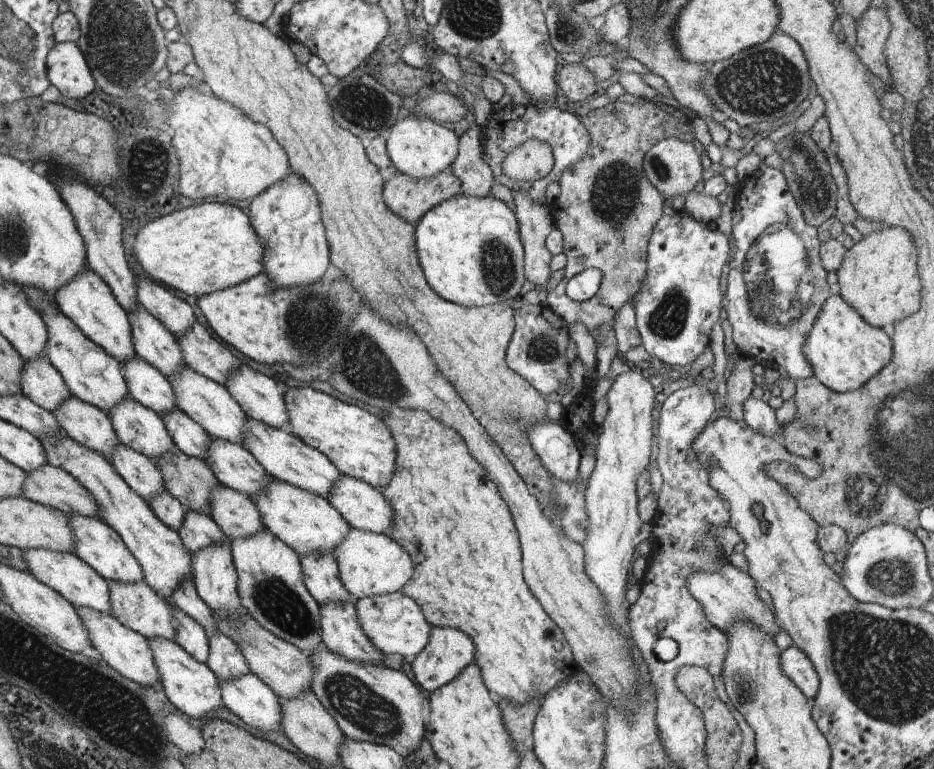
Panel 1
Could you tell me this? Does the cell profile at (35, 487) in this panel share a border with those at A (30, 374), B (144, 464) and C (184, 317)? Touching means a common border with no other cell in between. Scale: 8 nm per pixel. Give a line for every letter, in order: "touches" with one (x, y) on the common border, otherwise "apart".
A: apart
B: apart
C: apart

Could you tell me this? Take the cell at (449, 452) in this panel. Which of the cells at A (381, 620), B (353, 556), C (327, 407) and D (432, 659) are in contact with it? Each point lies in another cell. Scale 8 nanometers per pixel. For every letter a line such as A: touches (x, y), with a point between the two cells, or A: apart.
A: touches (418, 604)
B: touches (407, 553)
C: touches (394, 448)
D: touches (461, 631)

